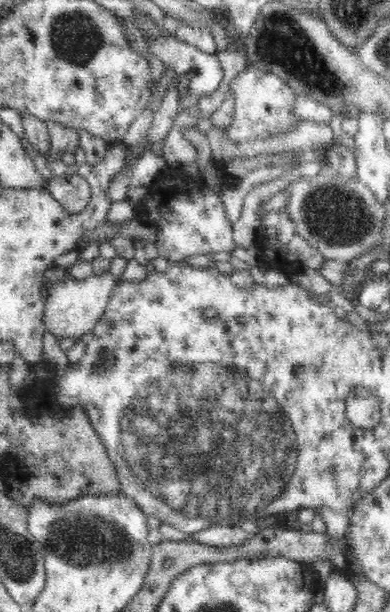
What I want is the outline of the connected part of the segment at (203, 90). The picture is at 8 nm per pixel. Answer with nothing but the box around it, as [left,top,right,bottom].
[145,27,223,112]

